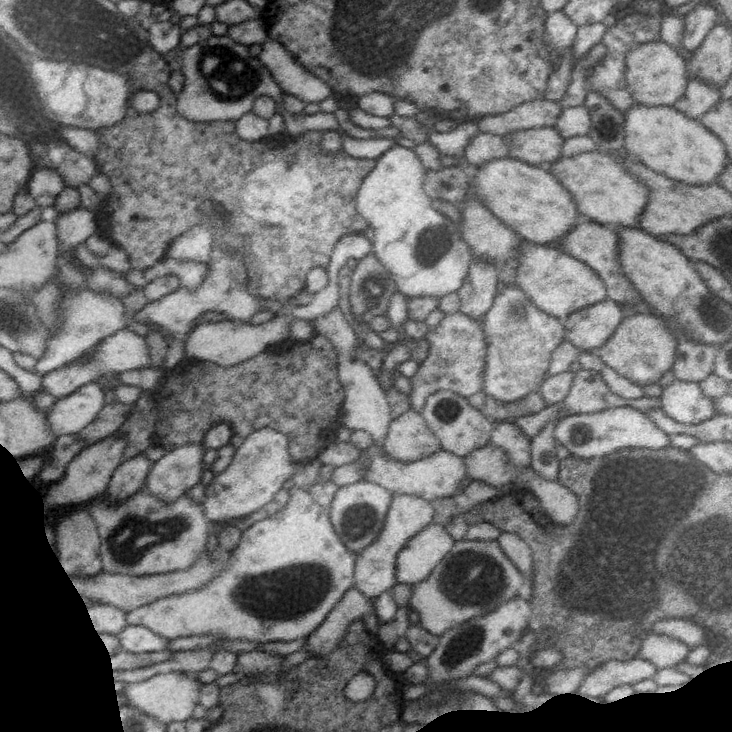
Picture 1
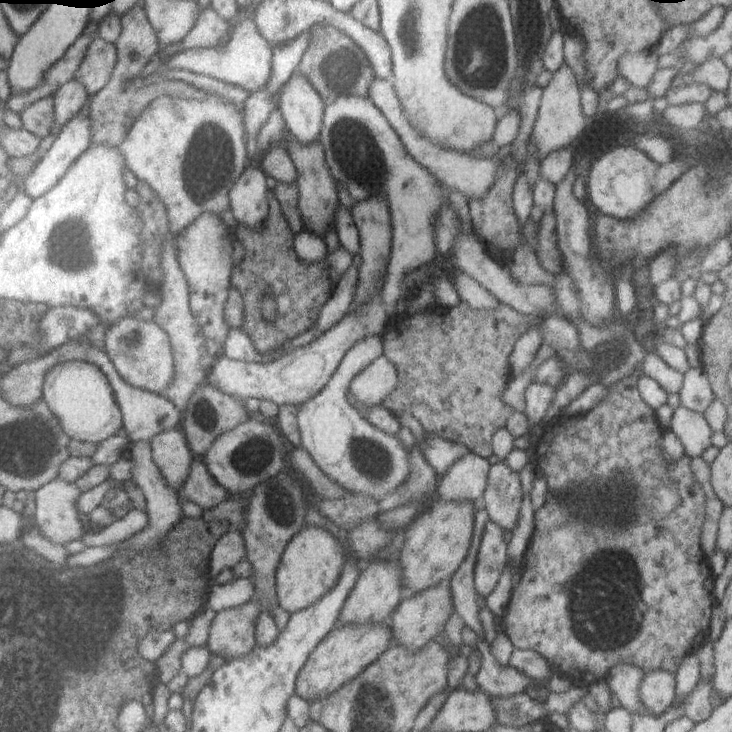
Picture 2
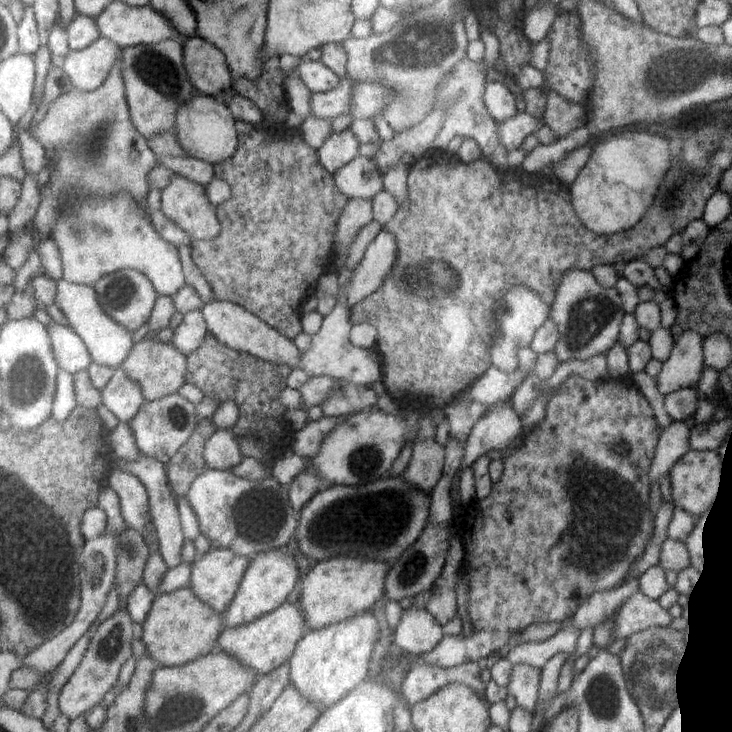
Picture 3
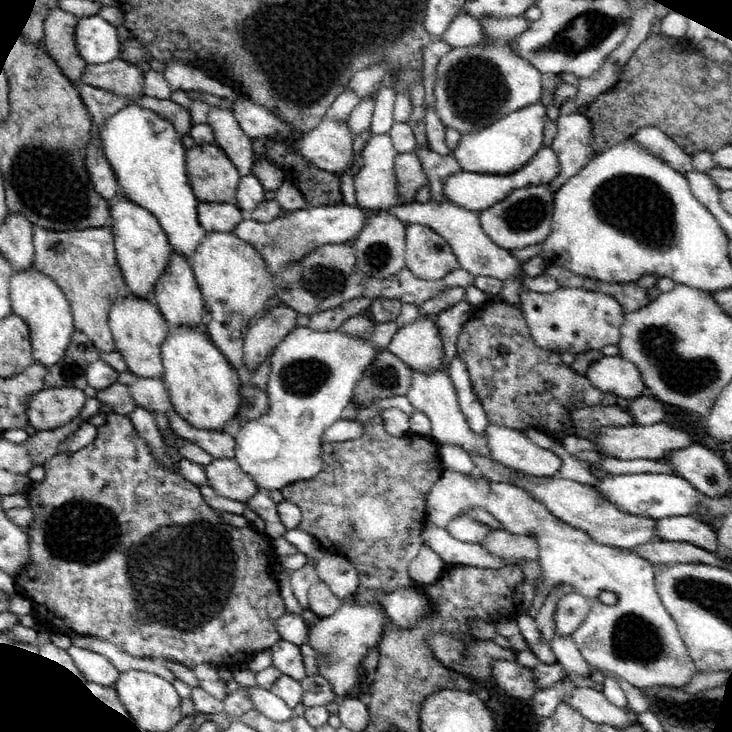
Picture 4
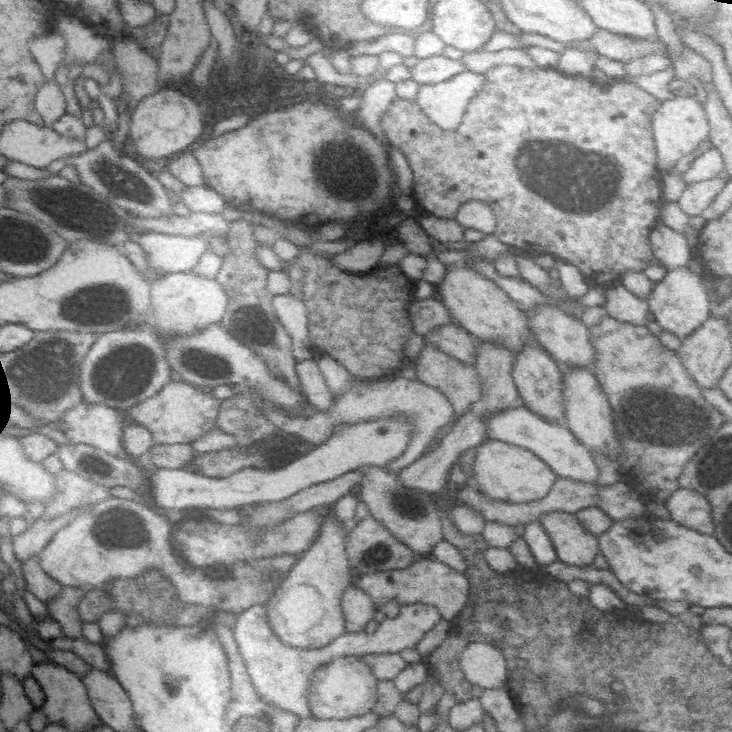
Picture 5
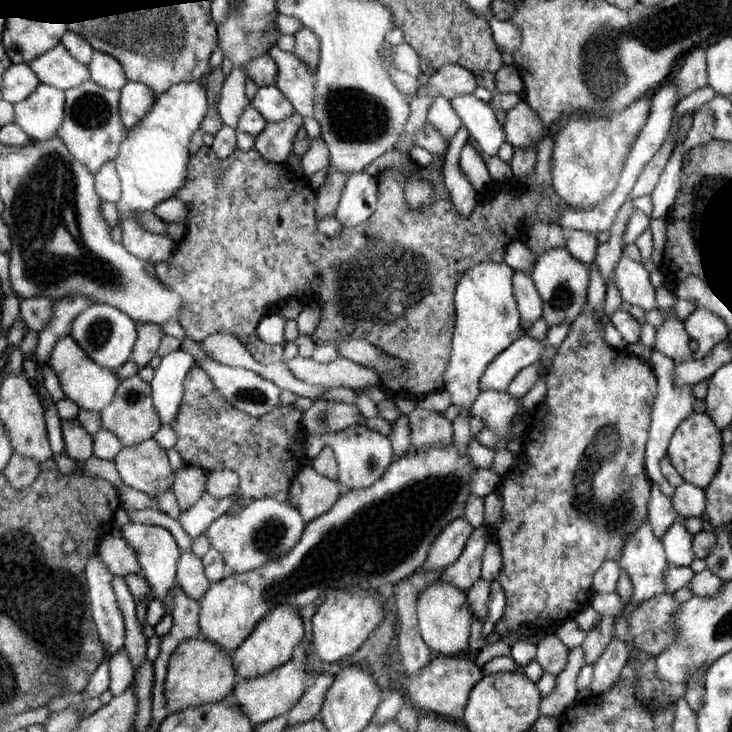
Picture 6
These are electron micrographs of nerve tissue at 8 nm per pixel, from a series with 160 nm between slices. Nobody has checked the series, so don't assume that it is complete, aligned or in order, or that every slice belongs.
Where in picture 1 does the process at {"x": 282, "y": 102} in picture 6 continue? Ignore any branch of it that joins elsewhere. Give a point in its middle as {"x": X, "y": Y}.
{"x": 70, "y": 412}

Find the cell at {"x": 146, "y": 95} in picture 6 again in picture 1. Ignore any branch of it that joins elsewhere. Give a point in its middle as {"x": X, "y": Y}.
{"x": 128, "y": 477}

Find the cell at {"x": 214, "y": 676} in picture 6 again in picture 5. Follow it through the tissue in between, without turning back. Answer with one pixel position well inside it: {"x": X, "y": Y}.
{"x": 575, "y": 545}

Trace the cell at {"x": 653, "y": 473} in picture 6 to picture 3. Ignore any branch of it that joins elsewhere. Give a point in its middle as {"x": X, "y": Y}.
{"x": 673, "y": 443}

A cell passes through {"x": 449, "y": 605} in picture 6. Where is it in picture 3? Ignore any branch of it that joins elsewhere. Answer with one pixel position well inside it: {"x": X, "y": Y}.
{"x": 417, "y": 632}

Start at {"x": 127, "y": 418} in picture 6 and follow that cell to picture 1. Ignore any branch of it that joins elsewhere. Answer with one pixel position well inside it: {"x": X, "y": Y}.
{"x": 409, "y": 436}

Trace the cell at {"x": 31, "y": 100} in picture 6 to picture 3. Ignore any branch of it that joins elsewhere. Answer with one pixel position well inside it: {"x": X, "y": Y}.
{"x": 88, "y": 68}

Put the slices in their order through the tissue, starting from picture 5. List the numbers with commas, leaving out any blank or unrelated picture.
5, 2, 4, 1, 3, 6

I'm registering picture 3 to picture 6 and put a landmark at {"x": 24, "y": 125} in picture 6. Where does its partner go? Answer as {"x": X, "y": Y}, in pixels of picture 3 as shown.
{"x": 81, "y": 68}

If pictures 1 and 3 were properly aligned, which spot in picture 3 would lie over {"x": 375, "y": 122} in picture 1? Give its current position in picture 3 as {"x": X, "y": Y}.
{"x": 482, "y": 443}

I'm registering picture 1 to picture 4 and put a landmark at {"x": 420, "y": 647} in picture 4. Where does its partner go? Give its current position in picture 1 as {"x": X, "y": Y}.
{"x": 156, "y": 138}

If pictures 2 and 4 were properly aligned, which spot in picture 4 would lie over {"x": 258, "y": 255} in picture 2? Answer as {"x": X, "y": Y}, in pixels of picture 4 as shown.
{"x": 554, "y": 356}

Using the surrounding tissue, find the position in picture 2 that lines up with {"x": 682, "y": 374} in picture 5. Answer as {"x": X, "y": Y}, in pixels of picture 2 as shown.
{"x": 411, "y": 715}

